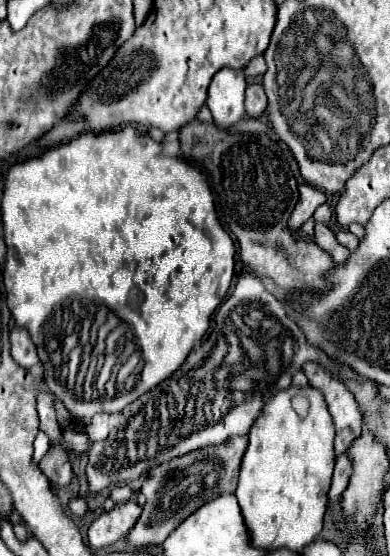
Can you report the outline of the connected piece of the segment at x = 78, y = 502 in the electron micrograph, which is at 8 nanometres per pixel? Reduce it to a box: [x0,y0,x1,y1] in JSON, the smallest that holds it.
[67,498,87,518]

